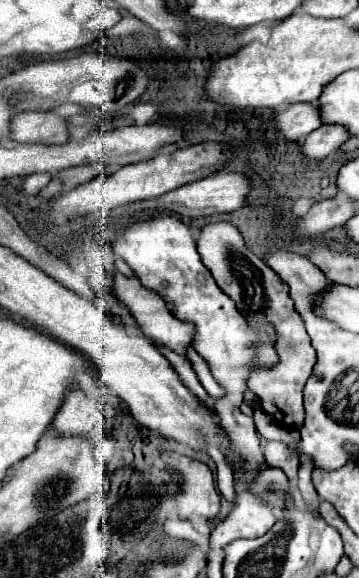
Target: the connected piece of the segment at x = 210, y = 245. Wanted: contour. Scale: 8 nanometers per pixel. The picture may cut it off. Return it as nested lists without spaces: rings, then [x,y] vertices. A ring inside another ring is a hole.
[[[228,221],[204,225],[196,243],[202,263],[208,267],[218,287],[236,301],[238,311],[244,313],[250,325],[274,325],[278,335],[276,349],[280,355],[280,363],[274,369],[256,369],[254,373],[250,373],[248,389],[258,395],[262,409],[274,421],[300,429],[304,423],[302,389],[316,363],[316,351],[310,345],[310,337],[304,329],[300,313],[296,313],[288,285],[256,253],[248,249],[242,233]]]

